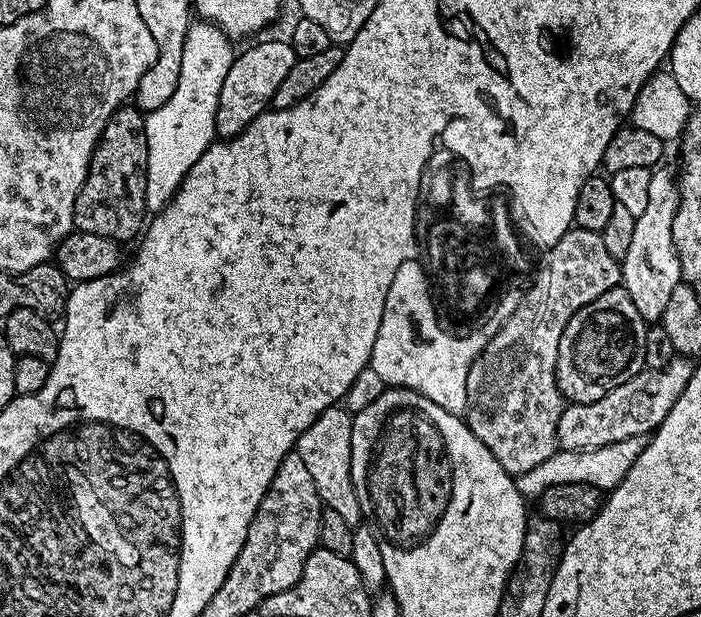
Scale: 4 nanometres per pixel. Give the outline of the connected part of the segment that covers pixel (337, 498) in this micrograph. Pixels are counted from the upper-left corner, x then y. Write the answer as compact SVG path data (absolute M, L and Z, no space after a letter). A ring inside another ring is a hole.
M343 406L327 408L322 414L318 414L315 422L298 438L294 450L302 458L306 470L310 470L310 478L314 478L314 486L320 495L321 505L337 512L342 522L356 526L361 523L362 513L350 474L352 417L353 413Z

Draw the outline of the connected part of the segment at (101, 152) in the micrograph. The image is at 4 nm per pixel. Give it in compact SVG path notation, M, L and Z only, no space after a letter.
M125 106L116 109L115 114L106 122L96 149L92 151L86 182L74 206L72 222L79 231L102 234L102 238L117 242L135 241L141 235L146 224L144 203L148 153L144 118L145 113L136 106Z

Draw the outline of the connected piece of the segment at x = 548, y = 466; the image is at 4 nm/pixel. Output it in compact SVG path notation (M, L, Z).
M635 436L622 438L622 442L610 442L610 446L602 446L598 450L557 450L553 456L546 458L546 462L534 466L534 470L526 470L526 474L515 477L515 482L526 498L539 498L550 486L567 484L592 484L601 490L611 490L620 485L634 462L638 462L645 443L645 437Z

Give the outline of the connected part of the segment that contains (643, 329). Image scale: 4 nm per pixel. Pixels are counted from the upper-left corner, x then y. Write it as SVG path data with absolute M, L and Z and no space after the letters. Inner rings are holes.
M623 286L606 290L606 294L582 306L582 310L566 322L562 342L558 342L556 385L565 401L574 404L598 402L598 398L606 398L610 390L630 382L630 378L645 371L648 327Z

